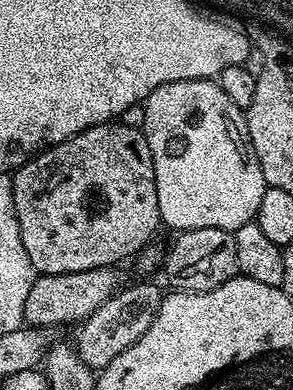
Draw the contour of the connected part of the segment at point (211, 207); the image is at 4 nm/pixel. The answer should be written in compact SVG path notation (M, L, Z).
M204 78L168 82L148 94L143 105L147 112L145 139L155 164L155 188L159 192L162 223L166 227L169 225L173 232L195 228L219 228L232 232L254 221L259 212L259 200L263 200L267 188L263 168L259 168L259 156L255 156L248 135L246 111L238 108L235 100L223 92L220 81Z

